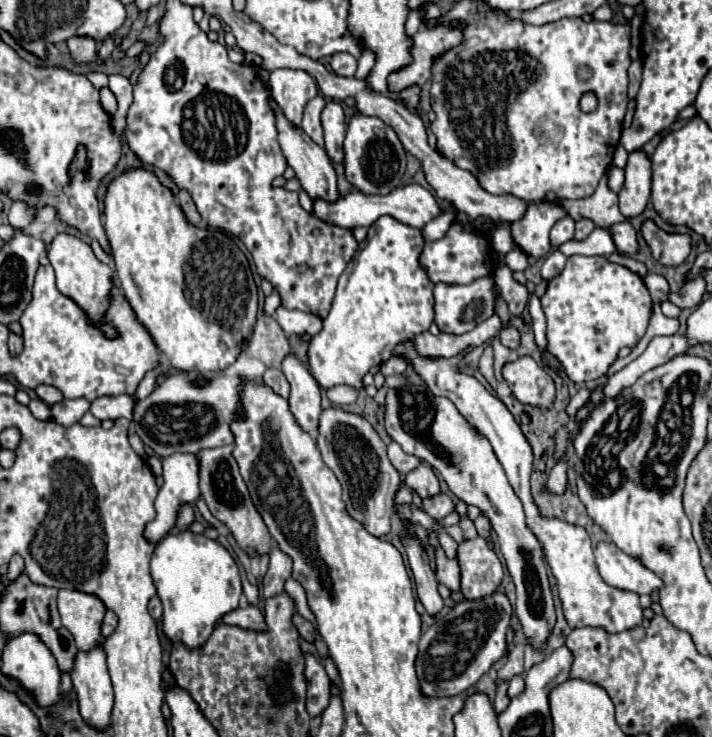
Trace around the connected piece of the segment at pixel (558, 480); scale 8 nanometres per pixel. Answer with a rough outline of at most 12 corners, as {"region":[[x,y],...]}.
{"region":[[566,458],[552,468],[546,482],[550,492],[566,490]]}

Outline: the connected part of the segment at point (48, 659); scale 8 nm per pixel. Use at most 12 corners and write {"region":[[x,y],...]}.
{"region":[[34,636],[8,638],[2,672],[40,706],[60,698],[60,668]]}

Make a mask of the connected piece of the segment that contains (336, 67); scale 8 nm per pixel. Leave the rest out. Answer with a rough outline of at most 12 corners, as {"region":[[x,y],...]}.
{"region":[[346,52],[334,54],[332,70],[340,76],[354,76],[356,60]]}

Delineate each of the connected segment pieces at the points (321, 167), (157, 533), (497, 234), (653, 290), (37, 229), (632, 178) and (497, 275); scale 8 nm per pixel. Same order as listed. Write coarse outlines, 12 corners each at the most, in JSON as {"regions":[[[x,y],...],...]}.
{"regions":[[[274,98],[278,142],[310,198],[338,198],[324,148],[282,116]],[[194,454],[162,458],[164,486],[156,518],[146,524],[150,544],[174,526],[178,504],[198,500],[198,460]],[[498,222],[492,234],[492,248],[508,254],[516,248],[510,224]],[[662,276],[644,278],[656,304],[668,300],[670,286]],[[46,206],[24,234],[51,242],[57,234],[57,211]],[[634,150],[624,166],[620,212],[630,218],[650,200],[652,162]],[[502,266],[494,272],[496,286],[512,316],[528,304],[528,288]]]}

